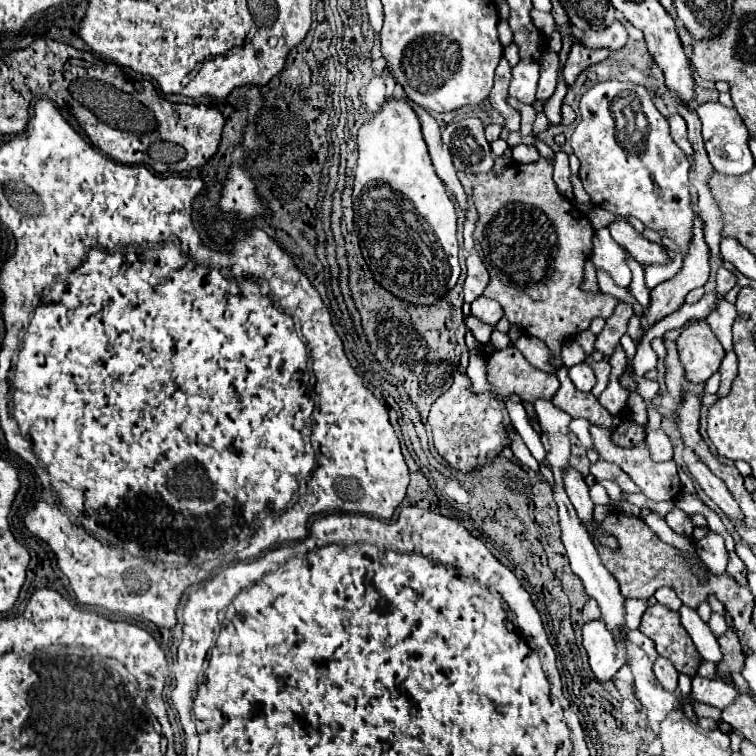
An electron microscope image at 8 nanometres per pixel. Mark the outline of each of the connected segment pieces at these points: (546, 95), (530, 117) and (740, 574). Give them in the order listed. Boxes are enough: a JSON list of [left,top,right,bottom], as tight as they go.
[[535,50,559,104],[509,100,537,136],[727,552,747,586]]

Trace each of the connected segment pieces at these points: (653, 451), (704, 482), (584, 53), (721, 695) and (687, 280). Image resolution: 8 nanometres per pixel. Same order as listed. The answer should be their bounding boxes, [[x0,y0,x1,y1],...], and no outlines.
[[647,430,673,462],[687,460,743,526],[561,44,609,86],[691,676,739,708],[641,214,709,334]]

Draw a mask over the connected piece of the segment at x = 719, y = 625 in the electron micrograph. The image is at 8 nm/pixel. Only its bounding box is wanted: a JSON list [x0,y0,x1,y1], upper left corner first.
[709,612,727,636]

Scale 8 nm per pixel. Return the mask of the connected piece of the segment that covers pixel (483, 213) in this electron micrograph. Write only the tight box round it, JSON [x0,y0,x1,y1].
[471,158,619,368]

